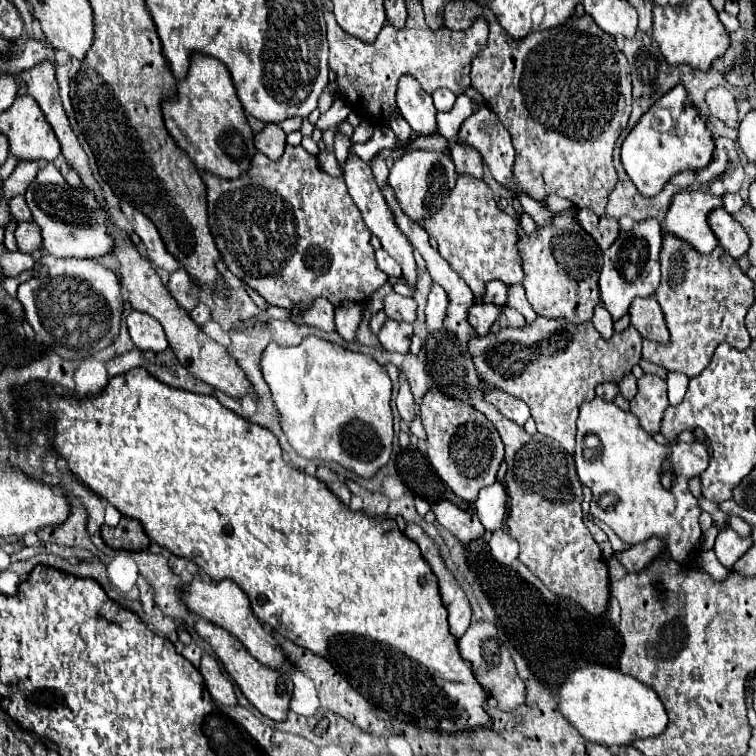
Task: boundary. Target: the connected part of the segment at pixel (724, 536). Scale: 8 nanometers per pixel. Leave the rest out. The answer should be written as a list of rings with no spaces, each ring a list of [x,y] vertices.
[[[724,530],[716,536],[716,556],[720,560],[722,566],[726,566],[728,570],[734,566],[734,562],[740,558],[749,549],[749,537],[741,538],[735,531]]]

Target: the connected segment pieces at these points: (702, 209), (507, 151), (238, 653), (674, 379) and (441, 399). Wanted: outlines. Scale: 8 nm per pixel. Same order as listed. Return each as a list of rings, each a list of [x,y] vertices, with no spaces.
[[[680,190],[670,204],[662,230],[688,240],[698,252],[708,254],[718,240],[708,224],[708,214],[722,206],[722,198],[700,190]]]
[[[480,108],[470,116],[458,134],[460,142],[476,148],[488,164],[498,184],[512,184],[514,146],[510,132],[500,124],[498,116],[490,108]]]
[[[198,620],[196,632],[200,634],[200,638],[204,638],[212,646],[216,656],[222,660],[226,672],[232,676],[232,680],[238,684],[242,694],[250,700],[250,704],[258,712],[262,712],[270,720],[286,720],[288,704],[290,704],[290,698],[292,698],[292,678],[290,678],[288,672],[266,668],[254,656],[250,656],[250,652],[240,644],[240,640],[236,636],[232,636],[230,632],[226,632],[224,628],[220,628],[220,626],[216,626],[208,620]]]
[[[668,372],[668,378],[666,378],[666,384],[668,384],[668,396],[670,396],[670,404],[676,406],[678,402],[682,402],[684,394],[686,394],[686,388],[688,388],[688,376],[684,374],[678,374],[678,372]]]
[[[438,386],[430,388],[422,396],[420,418],[426,430],[428,458],[436,474],[452,488],[456,496],[466,502],[474,502],[480,488],[496,482],[496,472],[504,458],[504,444],[496,426],[492,426],[492,422],[482,412],[462,402],[460,398],[444,394]]]

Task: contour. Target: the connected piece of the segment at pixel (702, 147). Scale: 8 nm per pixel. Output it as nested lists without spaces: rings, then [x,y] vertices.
[[[676,84],[664,98],[642,116],[642,120],[630,130],[622,144],[622,164],[630,180],[636,184],[642,196],[656,196],[664,184],[678,172],[692,168],[700,170],[712,160],[714,140],[706,122],[700,118],[694,104],[688,100],[686,88]]]

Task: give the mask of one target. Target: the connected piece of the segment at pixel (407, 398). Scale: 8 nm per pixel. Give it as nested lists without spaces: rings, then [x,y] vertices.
[[[400,370],[398,382],[400,382],[400,390],[398,390],[398,396],[396,396],[396,406],[398,406],[398,412],[400,412],[402,420],[406,420],[410,424],[416,404],[414,404],[414,396],[410,392],[410,386],[408,386],[408,378],[406,378],[406,374],[402,370]]]

